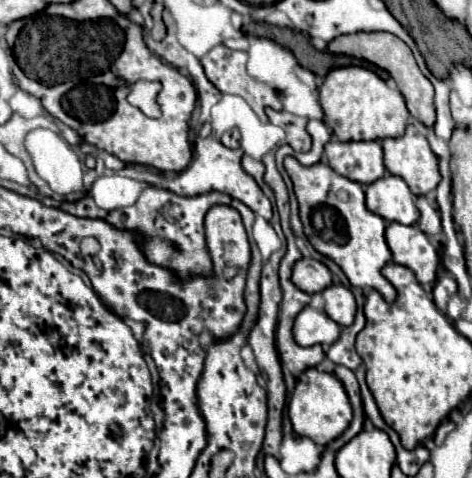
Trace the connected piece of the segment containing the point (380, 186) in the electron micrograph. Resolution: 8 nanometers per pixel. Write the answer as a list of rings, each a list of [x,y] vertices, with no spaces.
[[[385,174],[381,180],[365,188],[367,208],[387,222],[415,224],[419,220],[419,210],[415,206],[415,196],[403,178]]]

